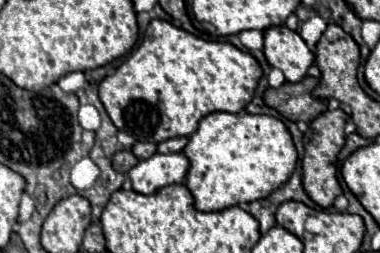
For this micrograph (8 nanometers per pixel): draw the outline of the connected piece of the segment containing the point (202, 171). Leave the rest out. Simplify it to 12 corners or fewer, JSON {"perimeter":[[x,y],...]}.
{"perimeter":[[204,116],[182,152],[200,212],[266,198],[298,162],[288,128]]}

